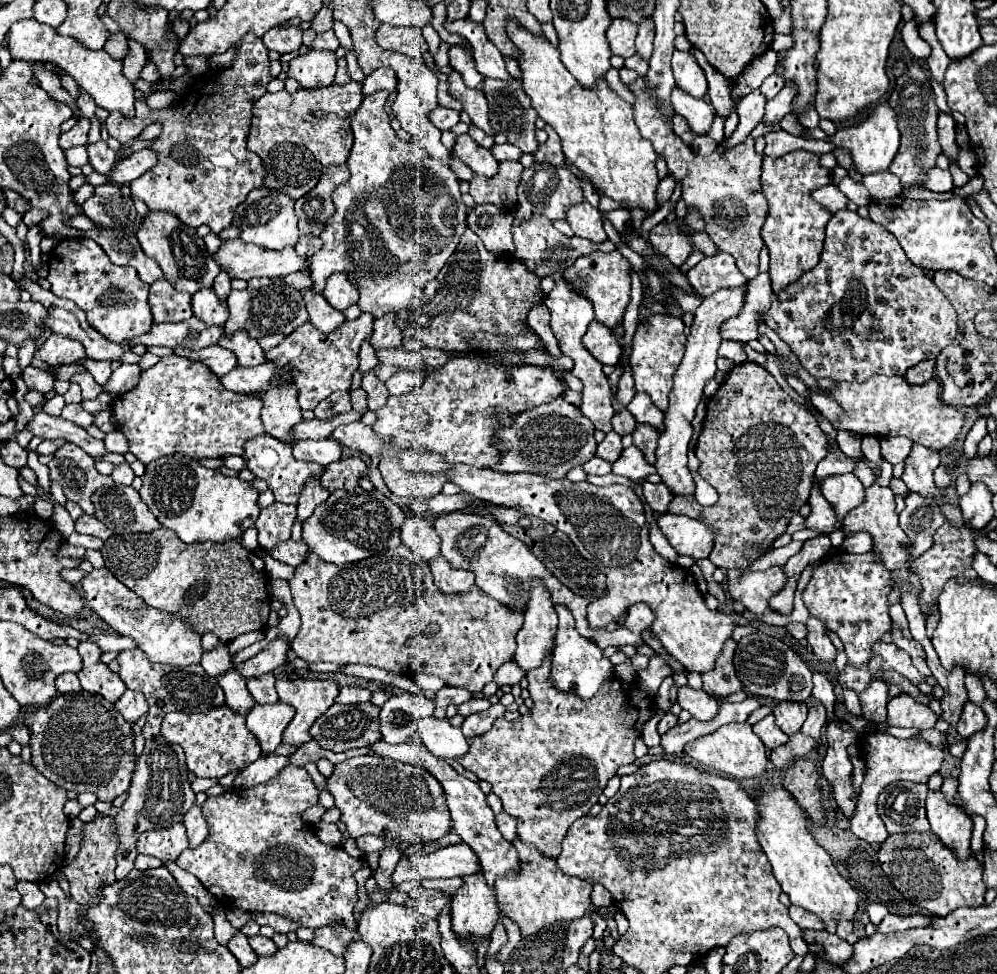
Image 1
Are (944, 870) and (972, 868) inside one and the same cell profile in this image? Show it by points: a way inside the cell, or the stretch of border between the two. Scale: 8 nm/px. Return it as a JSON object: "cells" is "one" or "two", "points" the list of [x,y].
{"cells":"one","points":[[959,869]]}

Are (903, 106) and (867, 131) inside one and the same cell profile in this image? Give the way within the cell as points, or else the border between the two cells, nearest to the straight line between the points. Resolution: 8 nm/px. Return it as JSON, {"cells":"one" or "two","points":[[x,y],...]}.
{"cells":"two","points":[[887,101],[889,107],[896,113],[897,127],[900,133],[900,147],[889,170]]}

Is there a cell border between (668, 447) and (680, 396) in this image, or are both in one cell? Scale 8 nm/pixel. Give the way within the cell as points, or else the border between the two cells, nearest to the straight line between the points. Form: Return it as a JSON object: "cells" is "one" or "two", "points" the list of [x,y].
{"cells":"one","points":[[666,446]]}

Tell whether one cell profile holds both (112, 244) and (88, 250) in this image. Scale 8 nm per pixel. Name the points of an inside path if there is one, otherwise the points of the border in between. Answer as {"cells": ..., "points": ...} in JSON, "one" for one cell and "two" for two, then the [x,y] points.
{"cells":"two","points":[[84,236],[99,243],[103,251],[109,256],[111,263],[134,267],[137,270],[139,279],[150,286]]}

